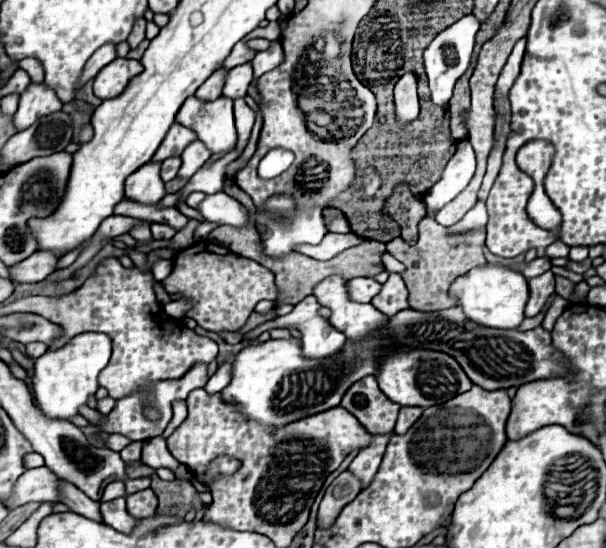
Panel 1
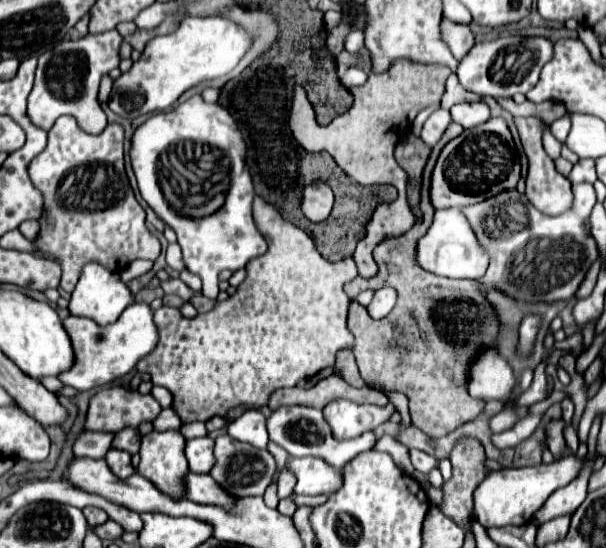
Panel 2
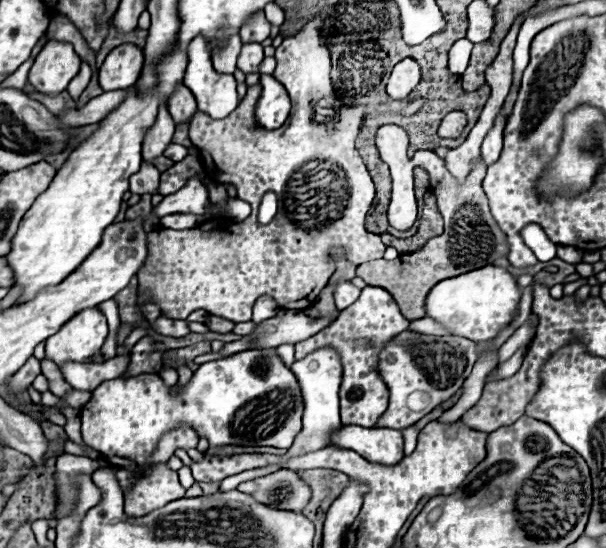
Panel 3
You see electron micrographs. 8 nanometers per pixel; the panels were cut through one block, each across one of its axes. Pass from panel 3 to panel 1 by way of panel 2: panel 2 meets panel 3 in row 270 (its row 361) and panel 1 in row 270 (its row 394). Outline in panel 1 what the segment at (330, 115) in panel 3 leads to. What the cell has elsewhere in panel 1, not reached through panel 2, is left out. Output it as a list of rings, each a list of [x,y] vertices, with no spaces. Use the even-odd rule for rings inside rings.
[[[198,242],[178,252],[172,274],[162,280],[162,284],[168,294],[180,294],[182,298],[194,300],[194,308],[188,312],[188,318],[194,318],[198,326],[212,332],[240,330],[260,300],[274,300],[278,294],[274,274],[268,268],[206,242]]]

